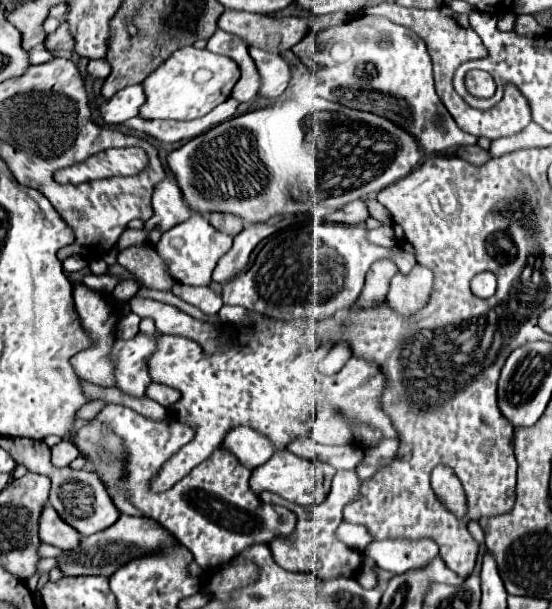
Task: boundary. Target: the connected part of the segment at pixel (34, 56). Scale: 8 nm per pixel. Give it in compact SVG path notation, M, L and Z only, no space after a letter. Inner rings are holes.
M35 47L29 51L29 61L33 65L41 65L41 63L47 63L49 59L53 59L53 53L51 51L45 51L45 47Z

